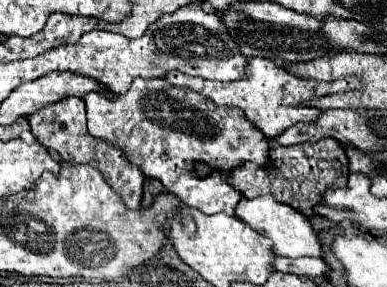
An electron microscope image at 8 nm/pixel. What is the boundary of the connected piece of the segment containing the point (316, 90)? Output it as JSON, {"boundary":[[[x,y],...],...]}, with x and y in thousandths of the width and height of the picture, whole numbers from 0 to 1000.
{"boundary":[[[643,202],[643,258],[638,258],[638,272],[628,272],[618,286],[550,286],[550,279],[530,279],[530,272],[478,265],[473,251],[457,251],[457,244],[437,251],[426,279],[447,300],[478,300],[488,314],[504,314],[504,321],[545,341],[566,369],[623,376],[633,411],[654,439],[664,439],[664,453],[674,453],[690,488],[716,481],[721,467],[731,467],[742,446],[752,446],[767,425],[804,425],[804,432],[819,425],[819,404],[829,397],[829,383],[788,369],[783,355],[814,348],[814,341],[829,341],[845,328],[933,307],[933,272],[897,265],[871,286],[824,286],[824,279],[798,279],[798,272],[767,272],[767,265],[747,258],[736,237],[721,237],[700,209],[685,209],[685,202]]]}

